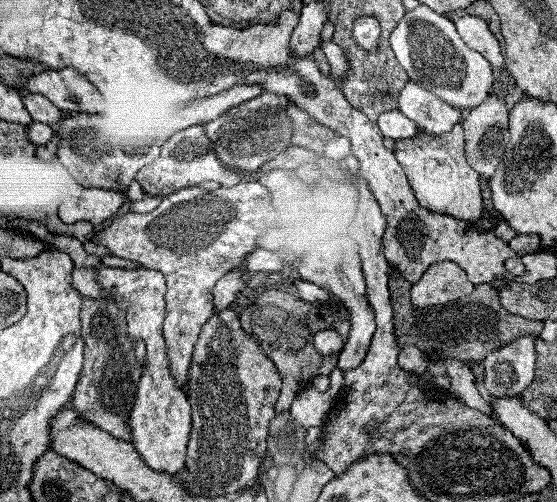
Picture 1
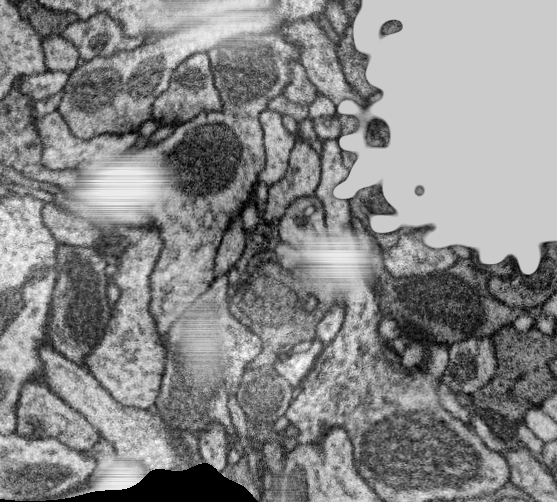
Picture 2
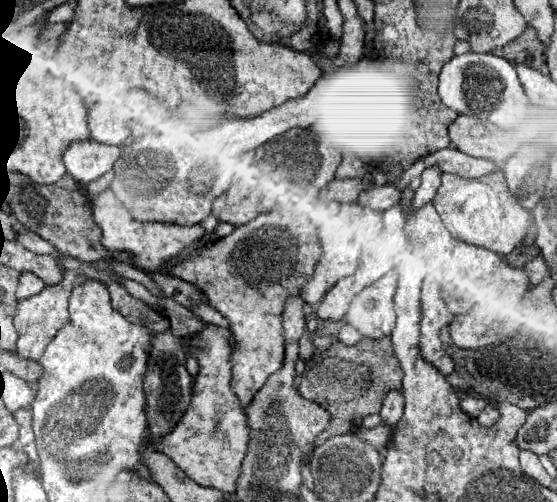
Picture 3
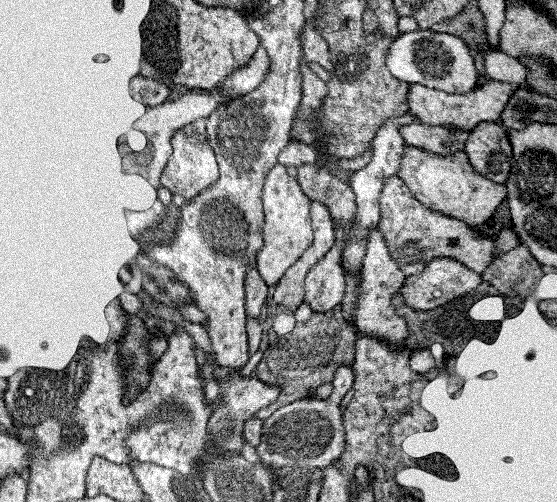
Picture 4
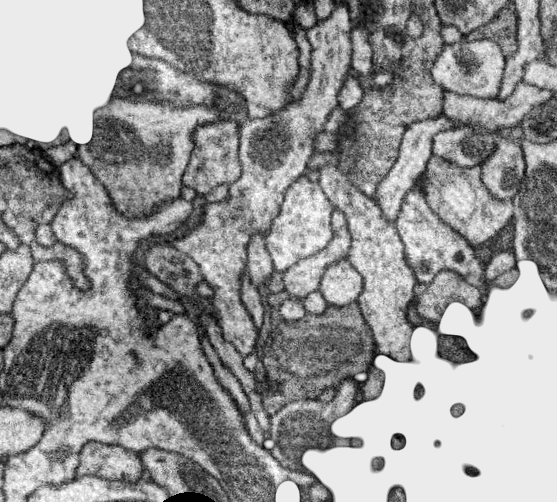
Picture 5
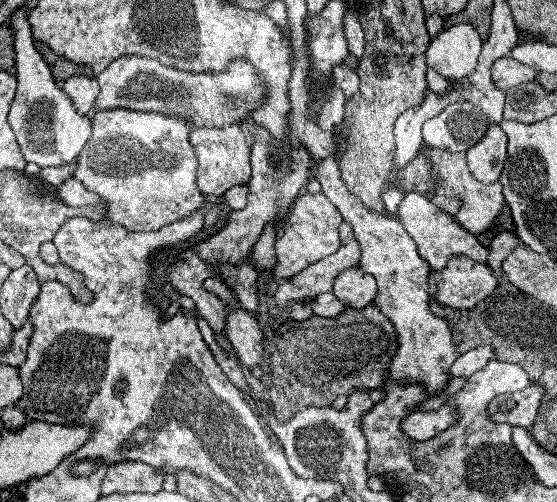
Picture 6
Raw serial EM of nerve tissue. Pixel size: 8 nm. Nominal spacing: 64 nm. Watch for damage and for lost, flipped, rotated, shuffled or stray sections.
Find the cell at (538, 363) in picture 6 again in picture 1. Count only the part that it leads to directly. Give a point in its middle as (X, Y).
(468, 328)

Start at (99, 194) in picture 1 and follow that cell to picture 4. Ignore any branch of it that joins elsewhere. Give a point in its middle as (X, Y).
(68, 390)

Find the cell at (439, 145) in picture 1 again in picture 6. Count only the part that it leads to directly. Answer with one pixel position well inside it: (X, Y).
(474, 206)

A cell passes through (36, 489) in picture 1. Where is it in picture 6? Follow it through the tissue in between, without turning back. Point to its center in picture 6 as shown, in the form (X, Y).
(133, 477)

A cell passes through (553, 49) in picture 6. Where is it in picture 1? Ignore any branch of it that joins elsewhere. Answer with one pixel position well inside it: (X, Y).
(476, 33)

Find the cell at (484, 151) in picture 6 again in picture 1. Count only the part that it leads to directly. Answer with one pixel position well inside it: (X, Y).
(485, 133)

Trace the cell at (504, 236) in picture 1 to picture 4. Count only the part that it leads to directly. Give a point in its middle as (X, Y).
(507, 241)

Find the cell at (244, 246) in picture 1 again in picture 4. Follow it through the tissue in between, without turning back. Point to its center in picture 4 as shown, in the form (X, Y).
(214, 260)

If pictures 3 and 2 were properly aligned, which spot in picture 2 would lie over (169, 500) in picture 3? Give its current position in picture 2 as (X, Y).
(87, 419)

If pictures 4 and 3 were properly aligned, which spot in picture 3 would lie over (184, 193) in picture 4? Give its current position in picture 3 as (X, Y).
(235, 224)

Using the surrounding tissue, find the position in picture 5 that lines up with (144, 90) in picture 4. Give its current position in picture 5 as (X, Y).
(173, 82)

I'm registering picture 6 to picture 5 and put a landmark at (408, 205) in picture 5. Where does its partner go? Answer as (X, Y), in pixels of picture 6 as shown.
(406, 202)

